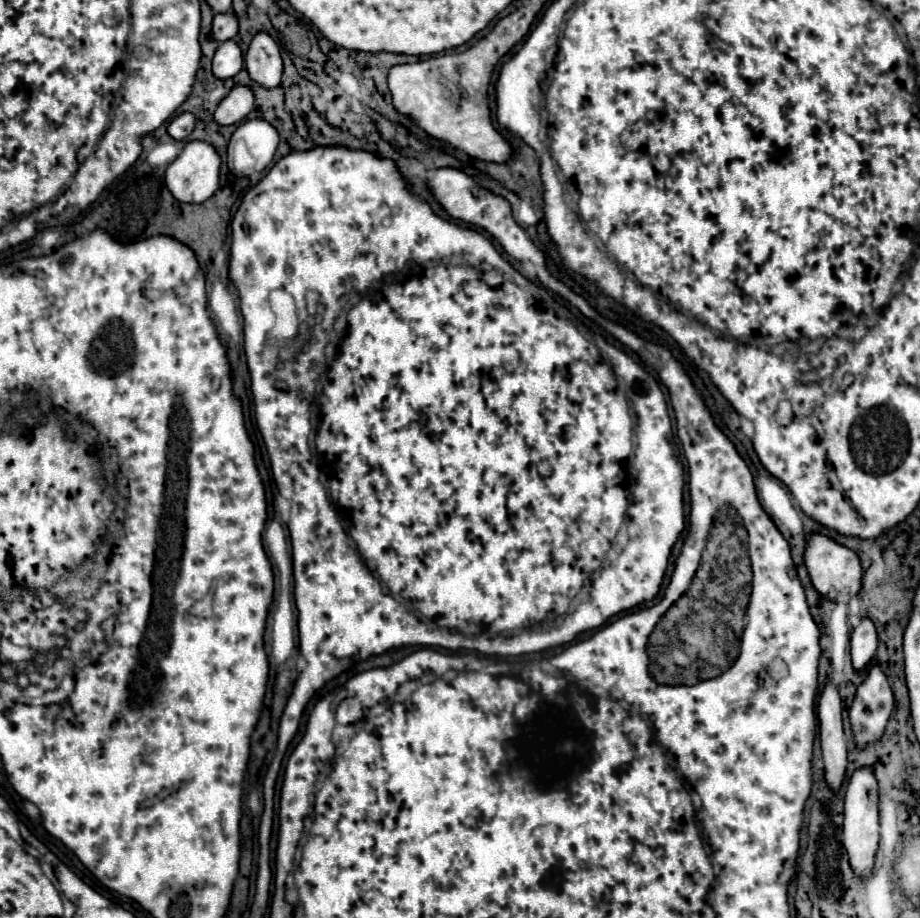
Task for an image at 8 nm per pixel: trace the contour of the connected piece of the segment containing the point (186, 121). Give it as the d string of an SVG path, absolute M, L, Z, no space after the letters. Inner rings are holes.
M182 113L168 125L168 135L176 141L182 141L192 133L192 129L194 129L194 115L192 113Z

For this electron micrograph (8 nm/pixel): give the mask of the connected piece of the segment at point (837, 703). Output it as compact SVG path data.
M832 681L820 693L818 701L820 745L824 757L824 777L832 793L838 793L846 775L846 741L842 729L842 701Z

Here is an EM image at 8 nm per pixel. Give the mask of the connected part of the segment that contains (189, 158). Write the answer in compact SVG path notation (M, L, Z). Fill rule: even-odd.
M190 141L166 169L166 187L180 203L204 203L218 189L220 157L210 143Z

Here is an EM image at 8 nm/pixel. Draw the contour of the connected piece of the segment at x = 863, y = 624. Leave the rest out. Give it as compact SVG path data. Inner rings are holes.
M862 619L852 631L852 665L856 671L864 671L872 657L876 655L878 637L874 623L870 619Z

